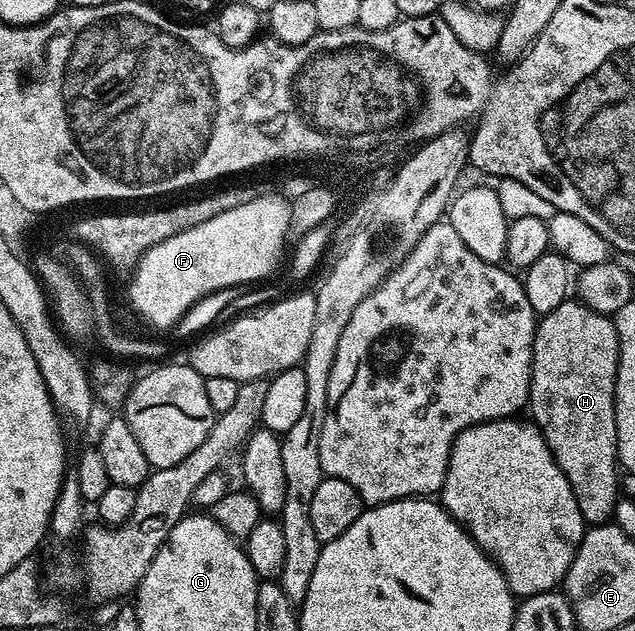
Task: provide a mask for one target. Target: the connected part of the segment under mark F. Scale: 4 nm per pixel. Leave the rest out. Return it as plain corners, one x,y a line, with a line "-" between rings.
258,193
254,201
246,205
238,205
234,209
226,209
226,213
218,213
210,221
202,225
194,225
182,233
174,233
174,237
166,237
166,241
158,241
158,245
150,248
134,264
136,272
128,283
128,299
132,307
152,327
175,328
176,324
188,309
200,299
216,290
230,286
251,285
267,275
272,275
285,262
284,242
292,231
292,203
283,194
264,195

